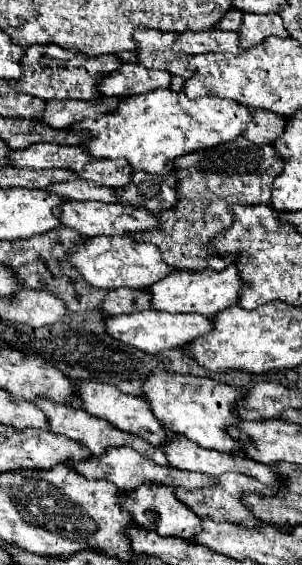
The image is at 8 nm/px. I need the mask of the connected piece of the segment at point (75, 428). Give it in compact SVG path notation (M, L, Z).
M34 399L34 403L46 415L48 427L50 427L52 433L60 433L60 435L70 437L72 441L82 443L82 447L86 447L94 457L102 455L106 451L106 447L128 445L128 447L136 449L138 453L142 453L144 457L148 457L148 459L160 463L160 465L168 465L160 447L150 447L150 443L146 443L144 439L138 439L136 435L126 435L124 431L118 431L116 427L110 427L110 423L106 423L104 419L94 419L92 415L86 415L86 411L82 411L80 407L74 407L74 405L68 405L68 403L52 403L50 399Z

